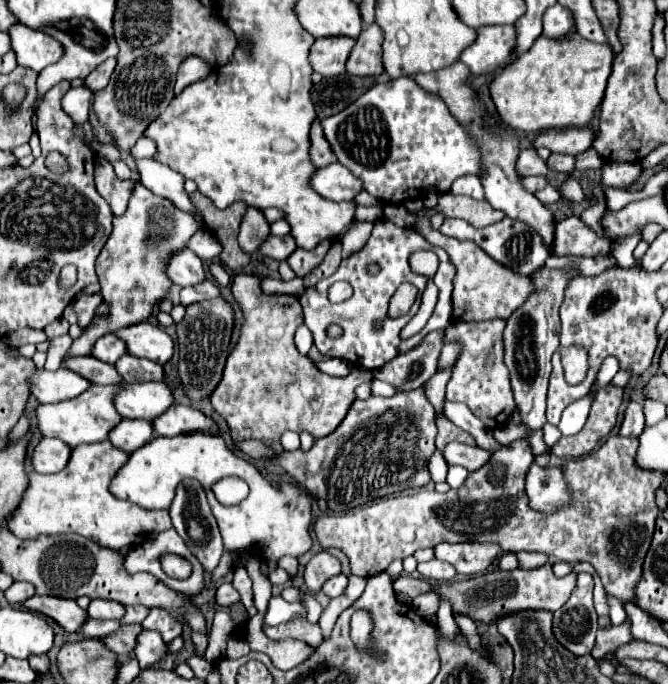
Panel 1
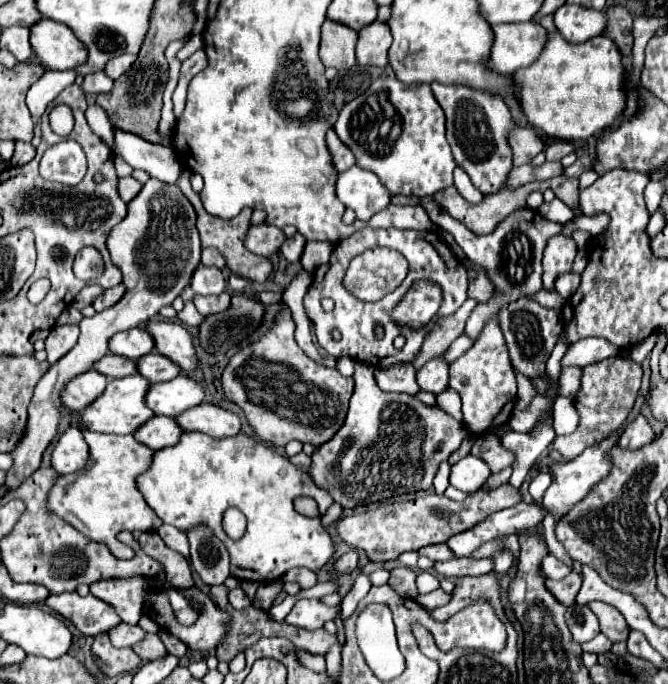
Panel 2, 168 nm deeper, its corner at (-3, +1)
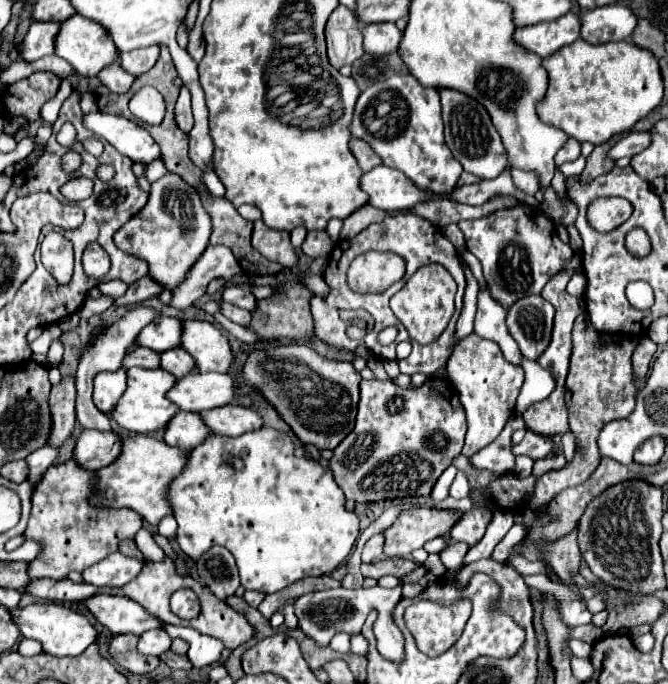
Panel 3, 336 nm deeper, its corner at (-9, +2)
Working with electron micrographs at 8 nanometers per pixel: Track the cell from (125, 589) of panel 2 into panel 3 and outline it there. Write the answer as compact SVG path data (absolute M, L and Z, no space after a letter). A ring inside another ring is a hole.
M119 552L107 556L105 560L85 568L85 572L81 574L85 582L95 584L99 588L109 586L109 588L119 588L123 584L127 584L129 580L133 580L139 572L141 572L141 562L135 558L127 558L121 556Z

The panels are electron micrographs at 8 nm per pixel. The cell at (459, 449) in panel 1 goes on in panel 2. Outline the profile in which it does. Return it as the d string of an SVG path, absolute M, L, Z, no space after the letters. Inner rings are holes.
M479 435L479 437L475 439L475 443L473 443L471 453L473 453L475 457L483 459L483 461L489 465L491 473L503 471L503 469L509 467L509 465L513 463L513 459L515 459L513 453L507 451L507 449L499 443L499 439L497 439L495 435Z

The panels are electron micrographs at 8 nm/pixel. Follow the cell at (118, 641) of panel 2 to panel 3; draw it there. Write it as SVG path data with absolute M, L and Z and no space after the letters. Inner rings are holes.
M163 628L161 630L149 630L149 632L141 634L141 640L139 640L139 652L141 654L161 656L169 648L171 648L171 638Z

